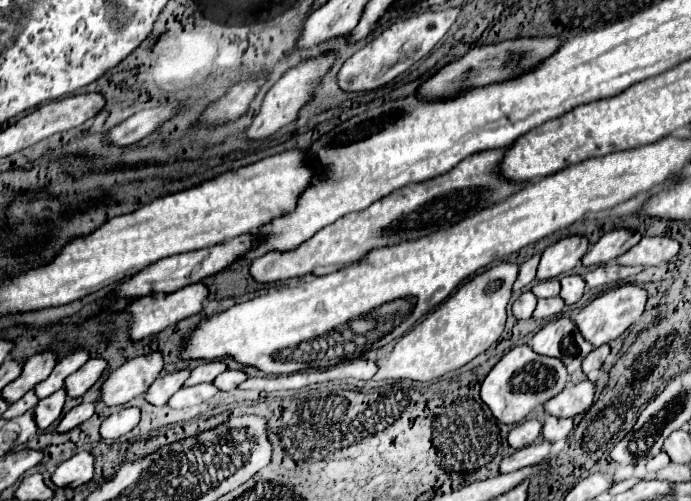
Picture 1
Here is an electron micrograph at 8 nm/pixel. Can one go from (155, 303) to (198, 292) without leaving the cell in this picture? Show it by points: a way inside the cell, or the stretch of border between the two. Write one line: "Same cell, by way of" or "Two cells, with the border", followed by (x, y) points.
Same cell, by way of (161, 303)

